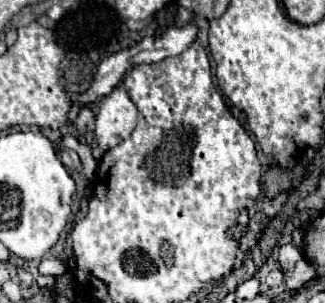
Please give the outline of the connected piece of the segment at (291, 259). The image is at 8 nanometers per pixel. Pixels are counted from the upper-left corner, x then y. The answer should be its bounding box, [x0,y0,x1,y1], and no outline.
[281,243,301,271]

